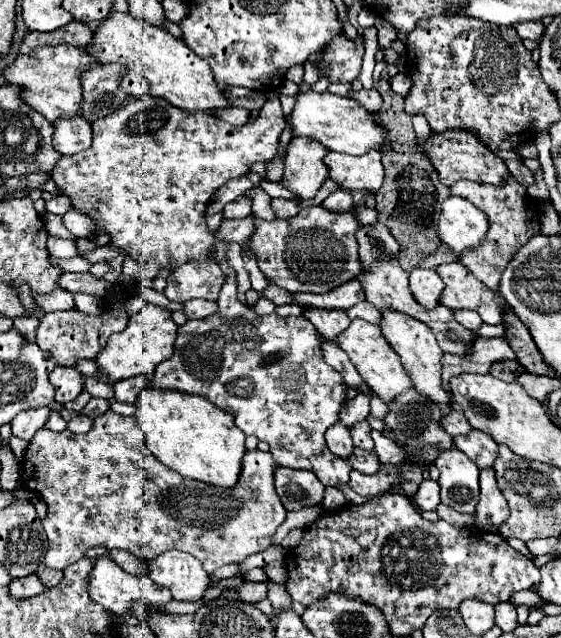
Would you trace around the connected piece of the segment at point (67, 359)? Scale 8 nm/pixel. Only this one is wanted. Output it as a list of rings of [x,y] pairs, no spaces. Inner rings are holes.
[[[75,309],[45,313],[39,323],[39,349],[49,351],[61,367],[75,367],[81,359],[95,359],[95,355],[105,349],[107,339],[127,327],[127,321],[127,315],[119,311],[105,311],[101,317],[89,317]]]

